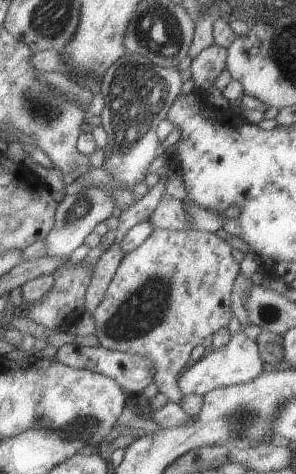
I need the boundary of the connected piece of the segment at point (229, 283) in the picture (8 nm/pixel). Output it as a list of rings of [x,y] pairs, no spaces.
[[[154,227],[153,232],[135,250],[124,256],[122,265],[118,268],[114,281],[110,284],[110,289],[108,289],[108,293],[104,297],[104,301],[100,303],[100,307],[96,309],[96,313],[93,315],[96,325],[95,337],[98,345],[115,352],[142,355],[142,357],[150,359],[154,363],[154,384],[157,386],[158,391],[165,394],[168,397],[168,401],[180,404],[185,395],[182,393],[182,389],[180,389],[179,379],[182,377],[184,370],[192,364],[190,360],[192,351],[198,345],[202,345],[208,335],[213,336],[218,331],[226,329],[228,323],[232,321],[232,316],[235,316],[234,311],[232,311],[232,292],[235,290],[235,282],[241,272],[241,263],[234,259],[232,247],[218,235],[203,232],[202,230],[182,229],[182,231],[178,231]]]

